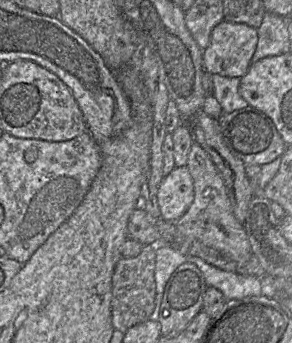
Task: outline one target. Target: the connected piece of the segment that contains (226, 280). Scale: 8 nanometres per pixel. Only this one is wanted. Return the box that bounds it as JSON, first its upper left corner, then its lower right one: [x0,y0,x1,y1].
[187,256,261,299]

